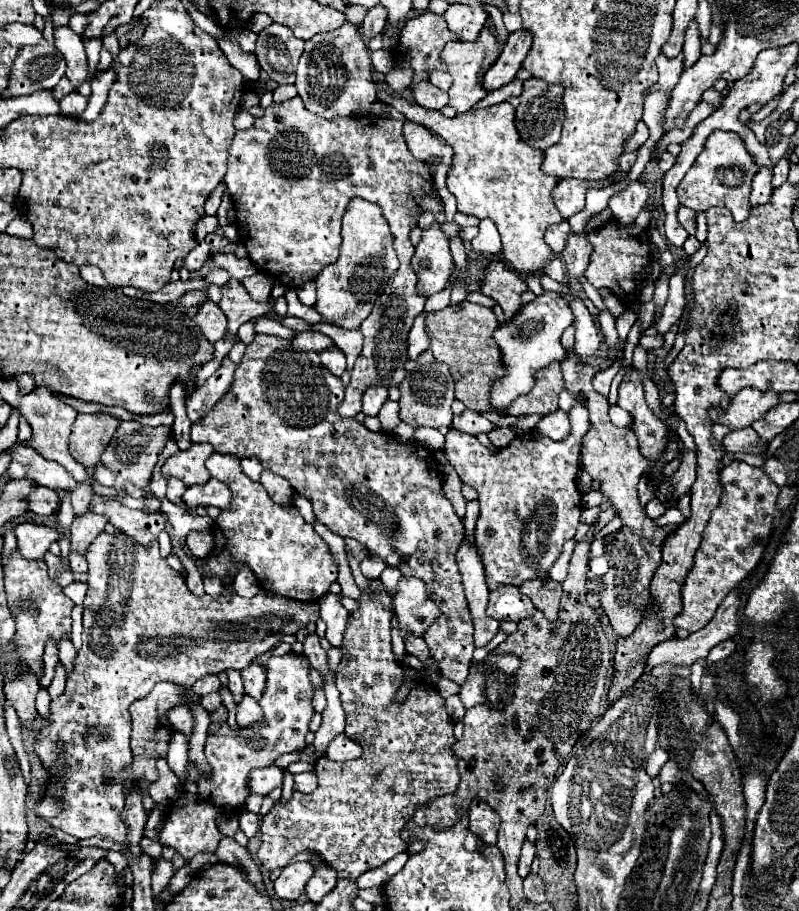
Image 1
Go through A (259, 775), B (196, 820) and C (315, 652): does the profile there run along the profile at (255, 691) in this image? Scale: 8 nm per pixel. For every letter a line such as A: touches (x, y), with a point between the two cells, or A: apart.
A: apart
B: touches (265, 684)
C: apart

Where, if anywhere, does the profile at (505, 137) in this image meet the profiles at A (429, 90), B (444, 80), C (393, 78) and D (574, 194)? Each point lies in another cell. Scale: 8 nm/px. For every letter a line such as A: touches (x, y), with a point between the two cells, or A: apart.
A: touches (426, 108)
B: apart
C: touches (387, 89)
D: touches (555, 203)

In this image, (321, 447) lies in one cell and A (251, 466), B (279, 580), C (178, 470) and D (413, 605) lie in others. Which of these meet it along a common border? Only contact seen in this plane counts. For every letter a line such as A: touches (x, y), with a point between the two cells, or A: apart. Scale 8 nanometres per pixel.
A: touches (256, 459)
B: touches (228, 455)
C: touches (205, 442)
D: touches (430, 595)

